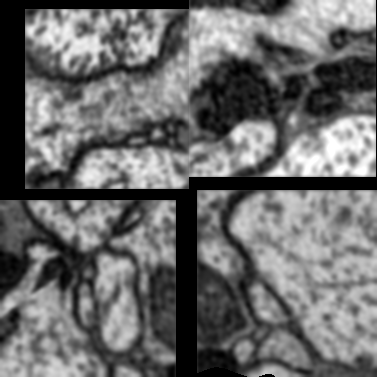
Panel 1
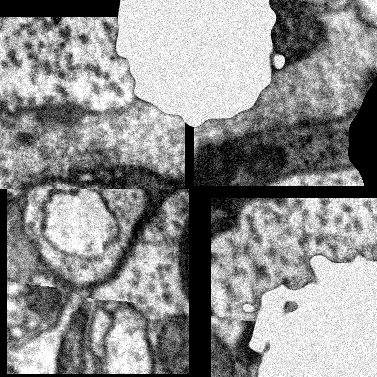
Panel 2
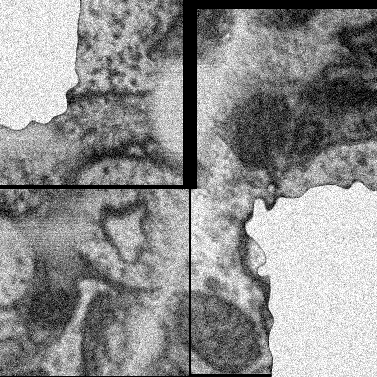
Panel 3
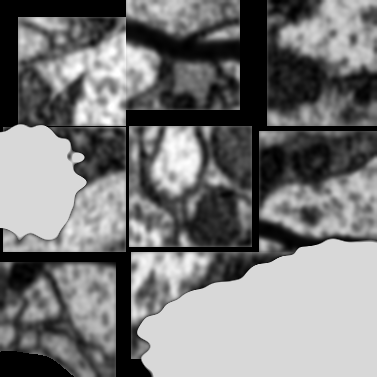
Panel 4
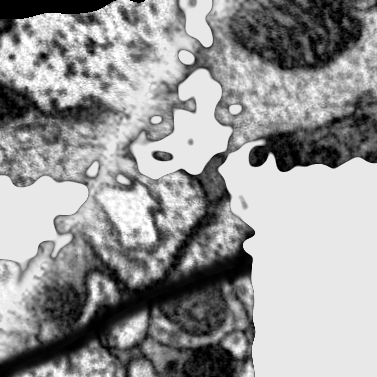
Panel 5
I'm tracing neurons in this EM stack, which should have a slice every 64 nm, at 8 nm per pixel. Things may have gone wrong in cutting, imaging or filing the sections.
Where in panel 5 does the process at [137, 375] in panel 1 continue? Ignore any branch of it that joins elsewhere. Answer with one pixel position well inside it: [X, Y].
[142, 375]

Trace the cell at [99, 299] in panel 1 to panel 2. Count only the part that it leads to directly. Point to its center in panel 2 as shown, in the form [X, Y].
[128, 366]

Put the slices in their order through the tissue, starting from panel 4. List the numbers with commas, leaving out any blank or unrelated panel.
4, 2, 5, 3, 1

